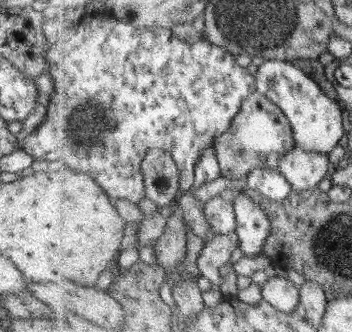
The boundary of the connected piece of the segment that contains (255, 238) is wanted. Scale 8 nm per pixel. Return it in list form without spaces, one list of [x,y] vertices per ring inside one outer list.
[[[247,187],[237,191],[237,198],[234,201],[235,212],[237,215],[237,234],[239,235],[239,255],[254,259],[263,254],[264,245],[268,243],[268,236],[271,232],[271,219],[263,210],[261,205],[250,200],[244,191]]]

